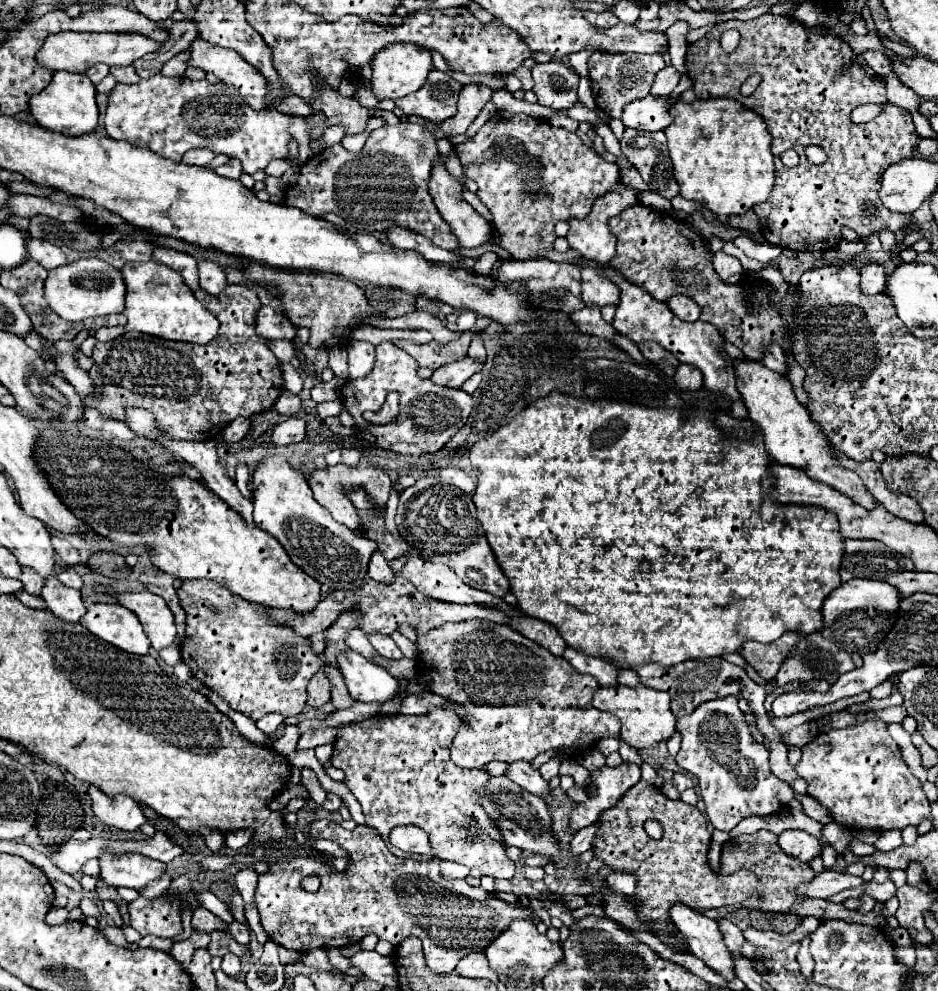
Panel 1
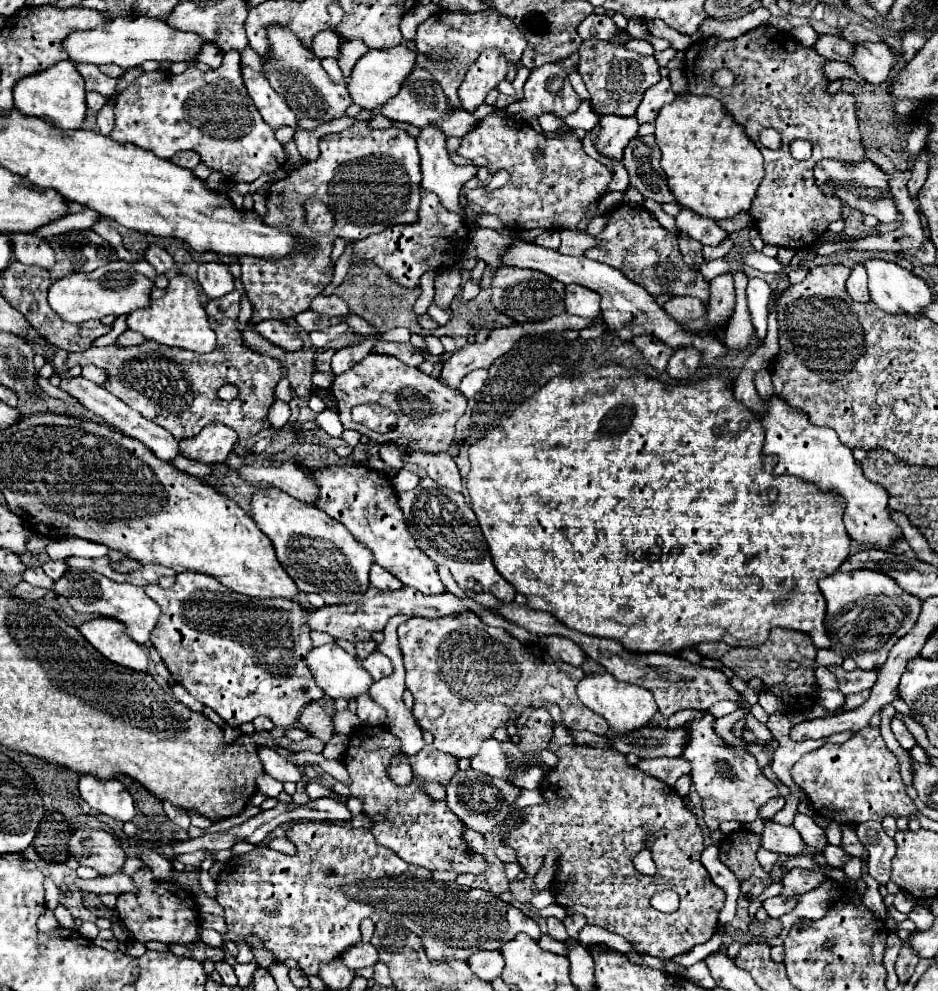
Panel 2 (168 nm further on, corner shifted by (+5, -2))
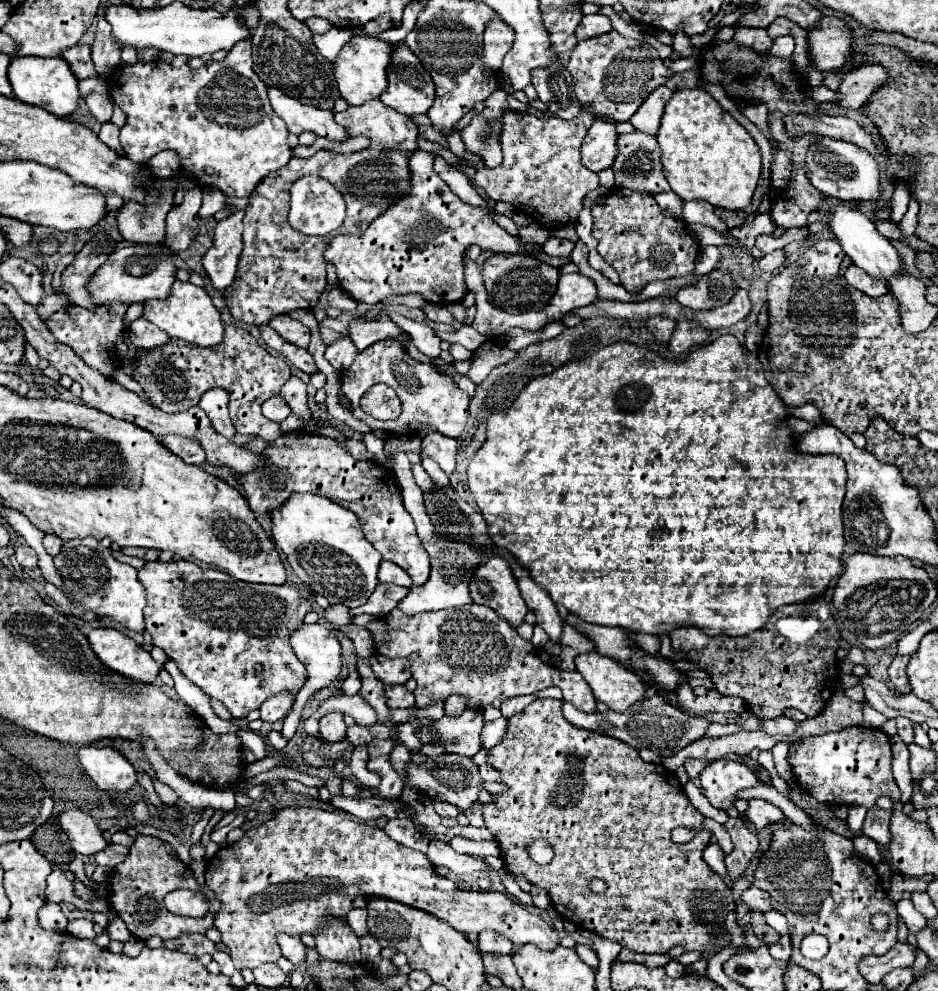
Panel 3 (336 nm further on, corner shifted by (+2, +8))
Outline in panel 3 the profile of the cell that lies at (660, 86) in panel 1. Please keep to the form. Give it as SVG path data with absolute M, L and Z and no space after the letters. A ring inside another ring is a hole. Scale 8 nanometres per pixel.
M659 86L655 92L651 92L651 96L641 104L641 108L635 112L633 116L633 128L637 132L649 134L649 136L657 136L659 124L661 124L661 114L665 108L665 102L671 98L673 90L667 86Z

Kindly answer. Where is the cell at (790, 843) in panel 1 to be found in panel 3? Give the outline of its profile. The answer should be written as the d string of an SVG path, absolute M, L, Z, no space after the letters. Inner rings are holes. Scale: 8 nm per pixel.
M749 798L747 800L747 810L745 810L745 818L755 826L755 828L765 828L769 824L781 824L785 822L783 812L773 806L767 800L759 800L759 798Z

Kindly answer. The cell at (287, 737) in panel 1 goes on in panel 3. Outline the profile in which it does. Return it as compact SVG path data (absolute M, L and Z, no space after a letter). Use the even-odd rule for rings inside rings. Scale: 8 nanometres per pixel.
M317 622L317 624L301 624L291 634L291 648L293 648L295 656L303 662L303 666L307 670L307 684L297 694L295 702L293 702L291 714L283 720L283 738L287 742L297 732L297 728L299 728L299 716L301 716L306 702L313 696L313 692L319 690L319 688L323 688L323 686L335 684L339 680L339 674L341 674L341 644L335 638L335 632L331 628L327 628L325 624L321 624L321 622Z

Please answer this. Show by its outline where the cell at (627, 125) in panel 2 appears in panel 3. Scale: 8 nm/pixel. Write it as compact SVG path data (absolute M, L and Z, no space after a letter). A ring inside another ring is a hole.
M595 120L581 144L581 164L591 172L601 172L613 164L617 156L615 124L609 120Z

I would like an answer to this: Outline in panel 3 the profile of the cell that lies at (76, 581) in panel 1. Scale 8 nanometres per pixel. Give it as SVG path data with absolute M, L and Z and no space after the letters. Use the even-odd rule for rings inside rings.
M45 534L45 538L43 538L43 546L45 546L45 550L47 550L51 556L57 556L57 554L61 552L61 544L63 544L63 540L61 540L59 536Z

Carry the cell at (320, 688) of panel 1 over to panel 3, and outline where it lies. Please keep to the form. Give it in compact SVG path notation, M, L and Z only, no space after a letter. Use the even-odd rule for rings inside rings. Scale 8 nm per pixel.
M333 712L333 714L327 714L325 718L321 718L319 722L319 732L321 736L327 740L327 742L341 742L345 740L345 722L343 722L343 714L339 712Z

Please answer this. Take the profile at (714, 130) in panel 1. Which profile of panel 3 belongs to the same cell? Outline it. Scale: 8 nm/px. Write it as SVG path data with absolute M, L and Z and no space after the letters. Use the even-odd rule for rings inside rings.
M703 88L673 92L671 100L665 104L657 142L661 148L663 174L671 190L681 200L707 200L711 206L727 208L727 210L743 210L745 206L751 204L751 196L757 188L757 180L761 174L759 146L755 144L751 134L729 112L725 112L719 106L719 102L711 94L707 94Z

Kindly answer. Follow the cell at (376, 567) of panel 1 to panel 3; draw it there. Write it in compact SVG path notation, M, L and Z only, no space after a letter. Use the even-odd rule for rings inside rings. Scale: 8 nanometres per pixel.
M381 562L381 568L379 568L379 580L381 582L393 582L393 584L399 584L399 586L411 586L411 578L407 576L407 572L403 568L399 568L397 564L393 562Z

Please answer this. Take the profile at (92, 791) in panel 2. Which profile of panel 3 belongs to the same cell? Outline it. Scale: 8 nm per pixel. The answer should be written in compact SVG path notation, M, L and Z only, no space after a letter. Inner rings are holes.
M81 746L77 756L91 780L105 792L117 790L119 794L125 794L137 780L135 768L113 748Z

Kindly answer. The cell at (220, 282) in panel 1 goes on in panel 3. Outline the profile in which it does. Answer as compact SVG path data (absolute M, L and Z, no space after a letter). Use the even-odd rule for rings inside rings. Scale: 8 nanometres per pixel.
M243 210L227 216L215 228L213 246L203 256L203 268L213 282L213 288L225 290L237 272L237 260L243 250Z

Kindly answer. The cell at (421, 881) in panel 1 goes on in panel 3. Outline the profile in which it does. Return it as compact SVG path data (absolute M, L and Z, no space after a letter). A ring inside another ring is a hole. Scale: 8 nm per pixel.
M287 806L287 808L281 808L277 810L265 824L257 826L257 828L249 828L245 832L245 836L235 842L235 844L227 844L223 848L219 848L219 852L209 860L209 866L207 866L207 872L205 872L205 882L207 886L217 894L217 898L221 900L221 912L215 914L215 928L221 932L221 942L229 948L229 954L233 956L233 964L235 968L241 972L245 968L249 970L255 970L259 964L267 964L267 962L277 962L281 958L281 950L275 942L275 934L279 932L287 932L295 938L301 938L301 934L315 934L315 928L319 926L321 922L321 916L327 912L329 916L347 916L347 912L353 908L353 898L357 896L381 896L381 898L389 898L389 900L397 900L401 904L407 904L407 906L413 906L413 908L419 908L423 912L429 912L433 916L437 916L439 920L445 920L449 926L453 926L455 930L459 932L483 932L483 930L495 930L503 936L507 936L515 946L523 946L523 944L535 944L539 946L541 950L555 950L559 946L559 932L547 924L543 918L527 912L525 908L521 908L517 902L513 902L509 896L501 894L501 892L467 892L467 890L459 890L455 882L439 876L435 872L435 868L431 866L431 862L427 860L427 856L423 852L417 852L417 850L411 850L407 846L401 846L397 844L395 840L391 840L381 828L375 828L371 824L365 824L365 822L357 822L353 820L349 814L341 814L341 812L325 812L321 808L313 808L313 806Z

